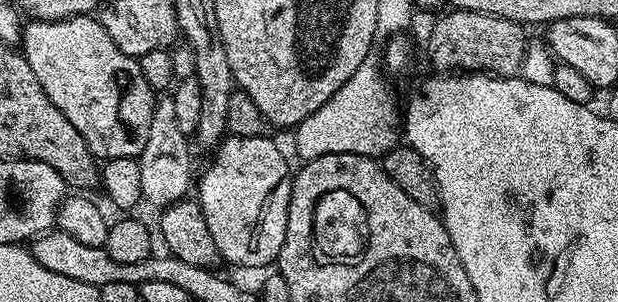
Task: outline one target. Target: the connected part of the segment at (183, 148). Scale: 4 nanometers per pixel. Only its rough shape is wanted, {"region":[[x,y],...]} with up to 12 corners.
{"region":[[172,101],[155,103],[140,166],[161,210],[191,191],[190,144]]}

